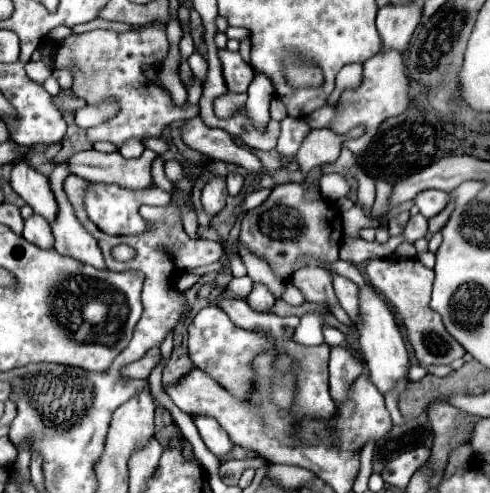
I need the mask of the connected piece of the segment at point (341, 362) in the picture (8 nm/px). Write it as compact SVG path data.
M344 346L330 348L330 396L334 402L346 398L348 386L362 374L362 362Z

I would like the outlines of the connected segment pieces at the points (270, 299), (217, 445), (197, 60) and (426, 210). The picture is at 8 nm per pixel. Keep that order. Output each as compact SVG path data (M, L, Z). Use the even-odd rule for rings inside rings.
M256 282L254 288L252 288L252 292L248 294L250 306L252 306L254 310L258 310L258 312L266 312L268 308L272 308L274 300L276 300L276 298L274 298L272 292L266 288L266 284L260 284L260 282Z
M192 416L204 444L208 446L208 450L216 456L222 456L226 452L230 452L230 448L234 446L232 440L228 438L226 430L212 418L212 416Z
M194 52L194 54L188 58L188 64L190 64L192 74L198 76L200 80L204 80L204 76L206 76L206 72L208 72L208 66L206 66L206 60L204 60L198 52Z
M422 190L414 198L414 204L418 206L422 216L432 218L448 204L448 192L442 192L442 190Z

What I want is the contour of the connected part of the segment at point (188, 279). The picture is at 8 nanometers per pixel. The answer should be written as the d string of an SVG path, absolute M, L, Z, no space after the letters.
M184 272L184 274L180 274L180 278L176 280L176 288L180 290L180 292L184 292L184 290L188 290L188 288L192 288L196 282L200 280L200 276L196 276L196 274L188 274L188 272Z

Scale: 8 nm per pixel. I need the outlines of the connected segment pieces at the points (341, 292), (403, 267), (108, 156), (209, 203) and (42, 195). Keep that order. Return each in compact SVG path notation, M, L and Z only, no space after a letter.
M332 274L332 278L334 278L334 290L336 290L336 296L340 300L340 306L350 316L350 320L354 324L358 324L358 312L360 312L360 308L358 308L358 296L360 296L358 286L352 280L342 278L338 274Z
M370 260L366 266L368 282L380 296L388 302L388 306L402 318L402 326L406 330L406 338L414 348L414 354L420 366L432 364L450 364L456 358L464 358L464 348L446 332L438 312L430 308L430 292L434 272L428 270L420 260Z
M84 150L68 158L70 172L82 176L90 182L118 184L122 188L148 188L154 184L150 168L152 160L158 154L152 150L144 150L140 158L126 160L118 150L116 152L98 152Z
M212 176L210 182L204 186L202 190L202 206L204 206L204 212L210 214L210 216L216 216L224 210L226 206L226 178L222 176Z
M20 156L12 162L10 184L36 214L44 216L48 222L52 222L56 218L58 206L56 206L54 194L50 190L50 182L44 174L36 172L28 164L26 156Z

